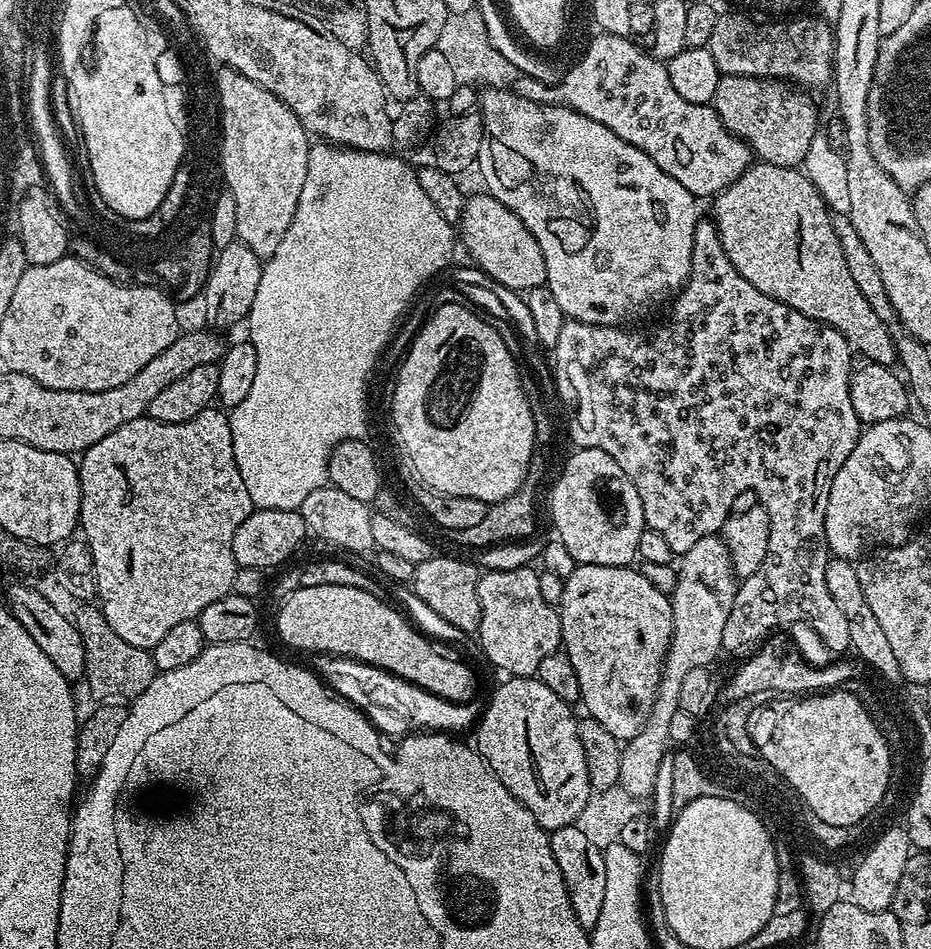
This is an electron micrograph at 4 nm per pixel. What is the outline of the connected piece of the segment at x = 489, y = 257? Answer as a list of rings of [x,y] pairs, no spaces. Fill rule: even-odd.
[[[469,195],[465,199],[458,232],[459,235],[460,232],[464,235],[464,248],[472,255],[471,263],[494,278],[494,282],[521,294],[547,285],[546,258],[542,258],[542,250],[534,234],[526,230],[522,218],[518,218],[514,210],[502,206],[502,202],[498,202],[493,196]]]

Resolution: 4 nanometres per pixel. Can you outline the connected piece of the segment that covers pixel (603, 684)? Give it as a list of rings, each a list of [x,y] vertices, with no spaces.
[[[577,564],[574,574],[564,577],[564,589],[558,605],[562,651],[570,658],[578,674],[579,703],[589,717],[610,730],[621,742],[632,740],[643,730],[652,714],[652,704],[660,685],[660,671],[672,637],[672,602],[669,593],[654,590],[635,567]]]

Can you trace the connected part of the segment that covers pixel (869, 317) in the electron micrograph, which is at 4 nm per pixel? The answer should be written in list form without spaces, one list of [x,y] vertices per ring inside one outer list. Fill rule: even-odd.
[[[753,163],[730,186],[717,192],[711,204],[710,216],[720,235],[722,250],[726,250],[726,258],[730,258],[734,270],[738,270],[738,274],[742,274],[750,286],[798,310],[798,314],[806,314],[819,324],[828,324],[838,330],[852,347],[853,353],[860,355],[861,352],[865,361],[889,366],[897,363],[898,353],[892,331],[885,320],[870,310],[870,302],[862,298],[862,290],[858,290],[854,278],[850,278],[846,254],[842,254],[838,234],[834,234],[834,226],[830,226],[832,212],[800,168]]]

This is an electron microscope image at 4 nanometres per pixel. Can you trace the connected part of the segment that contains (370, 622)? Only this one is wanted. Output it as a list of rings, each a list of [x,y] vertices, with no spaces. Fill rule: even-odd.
[[[296,586],[294,590],[284,600],[284,605],[280,608],[280,613],[276,616],[276,632],[289,644],[292,648],[305,648],[308,654],[327,654],[329,656],[347,656],[349,660],[361,660],[363,664],[370,666],[378,666],[382,670],[386,670],[390,674],[394,674],[398,678],[402,678],[406,682],[410,682],[414,686],[418,686],[422,690],[426,690],[430,694],[438,694],[438,698],[446,698],[450,702],[458,702],[459,704],[467,704],[475,701],[476,697],[476,676],[472,673],[472,668],[468,664],[463,664],[460,660],[455,660],[452,656],[447,656],[444,652],[439,652],[406,617],[400,612],[395,612],[390,605],[384,601],[384,598],[375,596],[374,594],[366,594],[366,590],[354,590],[354,586],[306,586],[305,588]]]

